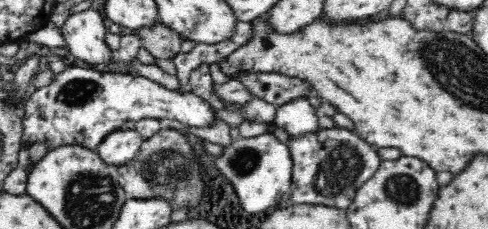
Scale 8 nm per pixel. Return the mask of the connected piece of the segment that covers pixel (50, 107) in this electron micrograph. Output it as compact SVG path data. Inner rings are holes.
M70 60L47 88L36 89L25 104L21 122L22 143L28 148L44 146L47 152L62 146L82 146L97 151L112 132L122 129L129 120L167 118L196 128L210 128L220 122L218 109L192 91L170 90L142 75L104 73Z

